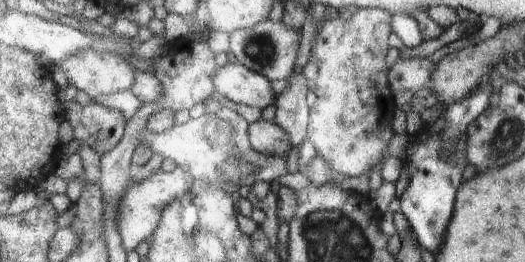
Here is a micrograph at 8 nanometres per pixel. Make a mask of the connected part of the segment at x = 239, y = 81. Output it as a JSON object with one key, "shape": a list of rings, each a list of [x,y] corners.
{"shape":[[[227,63],[213,77],[216,91],[234,104],[264,109],[276,101],[276,88],[267,76],[245,68],[242,64]]]}

